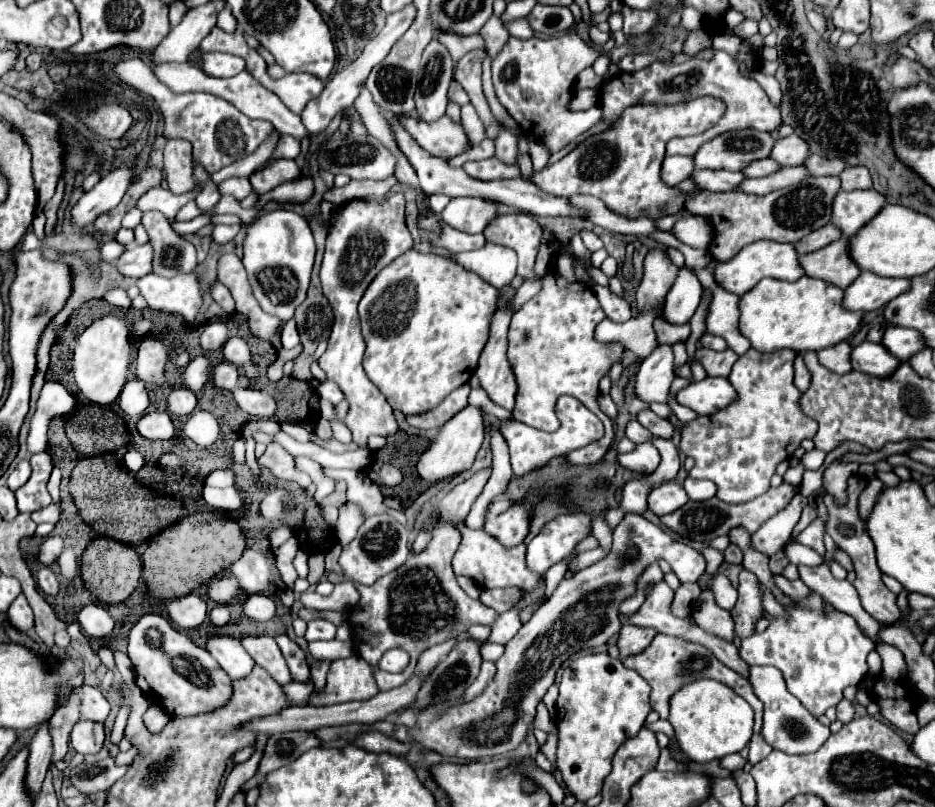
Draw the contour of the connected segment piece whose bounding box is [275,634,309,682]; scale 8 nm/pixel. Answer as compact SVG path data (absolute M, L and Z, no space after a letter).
M279 634L275 636L275 642L277 646L281 648L287 664L289 664L289 670L293 674L295 680L307 680L309 678L309 660L307 660L307 654L305 650L301 650L287 634Z

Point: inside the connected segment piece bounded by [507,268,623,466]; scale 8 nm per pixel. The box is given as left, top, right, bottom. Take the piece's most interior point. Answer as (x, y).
(552, 350)

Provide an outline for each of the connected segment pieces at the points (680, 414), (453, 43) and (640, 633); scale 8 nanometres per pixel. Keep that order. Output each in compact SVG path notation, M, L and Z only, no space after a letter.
M671 398L671 408L673 408L673 414L681 420L681 422L691 422L691 420L695 420L699 414L695 414L695 412L691 412L689 408L681 408L681 406L677 406L677 402L675 402L675 398Z
M439 32L439 34L435 34L435 38L449 48L449 54L453 56L453 62L457 62L459 56L467 54L469 50L485 46L485 42L483 42L483 38L479 34L475 34L475 36L459 36L459 34L451 34L451 32Z
M625 624L621 628L619 634L619 650L621 650L621 658L627 654L635 654L639 650L645 650L651 642L651 638L657 636L655 628L641 628L641 626L633 626L633 624Z

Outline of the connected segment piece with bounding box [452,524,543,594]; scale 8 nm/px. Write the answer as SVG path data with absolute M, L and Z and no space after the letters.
M459 524L459 530L461 530L462 540L452 560L456 576L469 576L475 582L479 582L481 588L511 588L511 586L515 586L523 594L529 594L531 590L535 590L541 584L543 576L527 568L523 542L517 546L503 546L497 538L493 538L491 534L487 534L483 530L471 530L465 524Z

